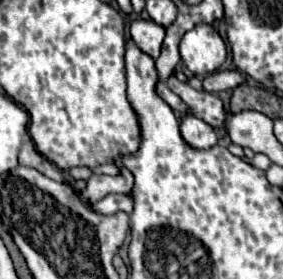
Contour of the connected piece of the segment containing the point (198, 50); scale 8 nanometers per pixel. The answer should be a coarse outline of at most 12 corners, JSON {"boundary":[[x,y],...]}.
{"boundary":[[197,24],[179,54],[205,78],[225,62],[227,48],[213,26]]}

